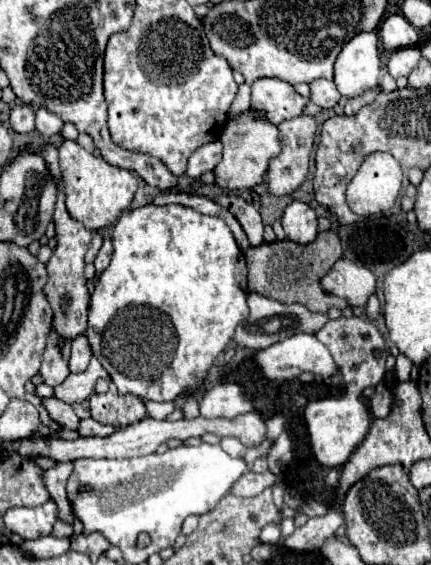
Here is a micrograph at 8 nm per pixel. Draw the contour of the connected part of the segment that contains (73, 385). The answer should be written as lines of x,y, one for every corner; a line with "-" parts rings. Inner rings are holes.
93,356
93,360
89,362
89,366
87,366
85,372
81,372
81,374
69,374
63,384
55,386
55,396
61,398
61,400
65,400
67,404
83,402
83,400
87,400
93,394
95,382
99,378
107,378
109,380
109,374
99,364
99,360

